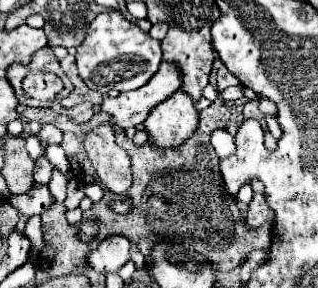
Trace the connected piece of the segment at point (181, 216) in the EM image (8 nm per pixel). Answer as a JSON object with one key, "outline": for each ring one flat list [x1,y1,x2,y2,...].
{"outline":[[217,97,211,107,201,111,199,129,179,149,163,149,163,153,149,145,135,147,131,139,125,137,124,130,114,126,117,143,121,139,121,147,131,157,133,187,127,197,133,201,133,213,119,217,115,213,111,215,109,211,101,211,99,241,109,235,123,235,141,249,147,261,157,239,175,241,205,255,219,271,229,271,241,265,253,251,253,235,257,229,245,225,237,199,229,195,223,185,219,157,213,145,209,145,211,133,215,129,227,129,229,119,231,113,223,107,223,99]]}

